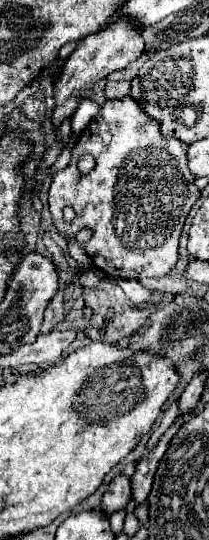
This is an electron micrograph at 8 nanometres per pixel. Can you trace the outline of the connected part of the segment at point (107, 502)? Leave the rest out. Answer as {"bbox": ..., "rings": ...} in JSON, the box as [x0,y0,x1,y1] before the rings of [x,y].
{"bbox":[103,474,131,514],"rings":[[[123,474],[115,476],[103,494],[103,512],[113,514],[117,510],[123,510],[127,502],[131,500],[131,480]]]}

